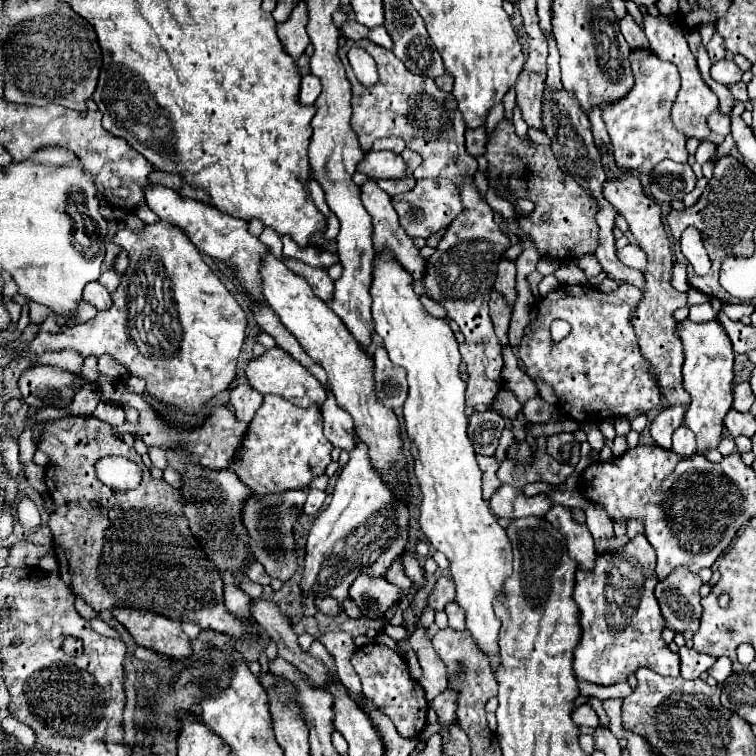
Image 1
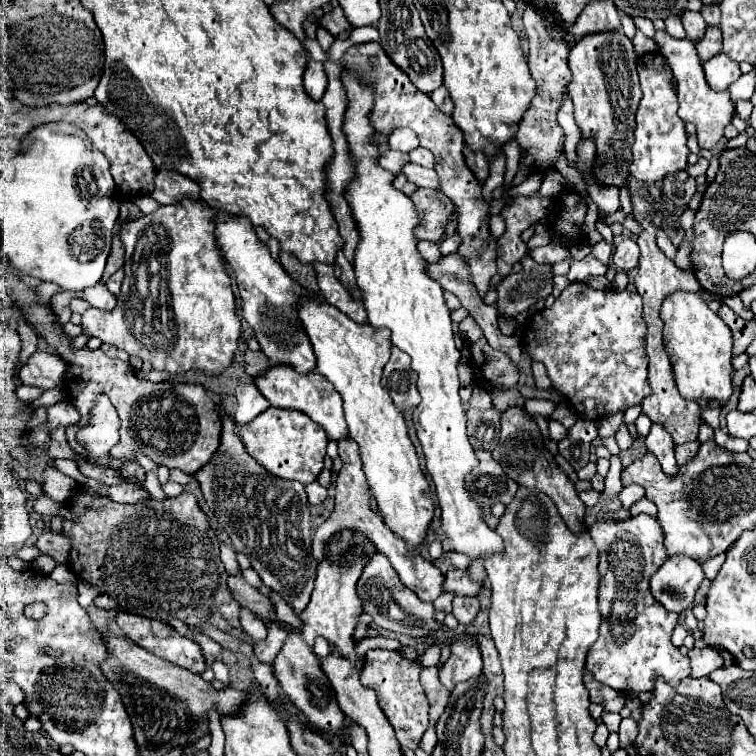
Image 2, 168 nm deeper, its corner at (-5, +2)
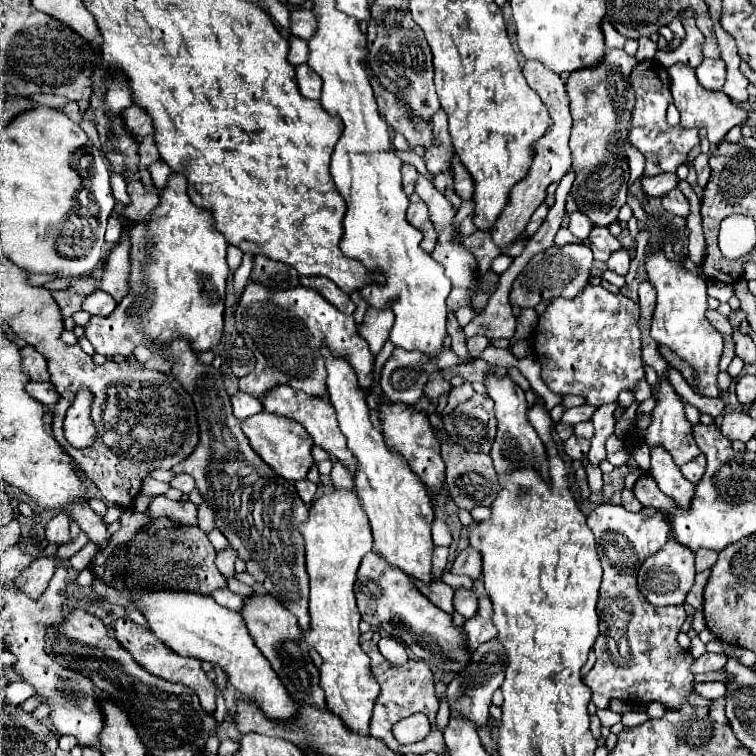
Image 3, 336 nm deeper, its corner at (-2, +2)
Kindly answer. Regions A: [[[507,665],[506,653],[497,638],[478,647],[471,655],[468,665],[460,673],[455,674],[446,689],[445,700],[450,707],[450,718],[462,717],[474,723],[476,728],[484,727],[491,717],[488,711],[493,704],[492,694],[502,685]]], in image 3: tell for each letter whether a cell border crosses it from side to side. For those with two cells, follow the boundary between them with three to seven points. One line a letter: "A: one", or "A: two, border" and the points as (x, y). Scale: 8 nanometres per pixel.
A: one

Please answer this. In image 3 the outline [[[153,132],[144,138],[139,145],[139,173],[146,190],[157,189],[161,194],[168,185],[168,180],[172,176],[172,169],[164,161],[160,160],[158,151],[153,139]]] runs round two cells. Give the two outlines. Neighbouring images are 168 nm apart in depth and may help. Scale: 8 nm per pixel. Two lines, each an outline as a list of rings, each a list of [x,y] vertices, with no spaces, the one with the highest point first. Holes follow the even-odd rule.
[[[153,132],[144,138],[144,141],[139,145],[139,173],[141,174],[141,180],[143,185],[145,185],[146,190],[151,190],[154,188],[154,180],[152,179],[151,173],[149,173],[149,168],[152,163],[160,160],[160,152],[158,151],[156,144],[153,139]]]
[[[159,160],[150,165],[149,171],[152,175],[152,179],[154,180],[154,188],[157,189],[159,194],[161,194],[164,192],[164,189],[166,189],[170,176],[172,176],[172,169],[168,164],[164,163],[164,161]]]

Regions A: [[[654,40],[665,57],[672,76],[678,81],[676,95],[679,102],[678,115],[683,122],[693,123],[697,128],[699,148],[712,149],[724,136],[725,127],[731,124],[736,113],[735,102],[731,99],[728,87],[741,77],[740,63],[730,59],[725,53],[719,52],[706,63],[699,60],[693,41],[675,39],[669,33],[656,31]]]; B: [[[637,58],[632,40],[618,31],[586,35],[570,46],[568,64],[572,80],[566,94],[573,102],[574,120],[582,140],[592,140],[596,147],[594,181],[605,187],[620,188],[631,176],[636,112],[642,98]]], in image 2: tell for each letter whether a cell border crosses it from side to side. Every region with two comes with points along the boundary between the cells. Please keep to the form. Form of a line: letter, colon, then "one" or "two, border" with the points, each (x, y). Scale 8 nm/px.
A: two, border (702, 63), (701, 66), (706, 82), (715, 90), (727, 90)
B: one

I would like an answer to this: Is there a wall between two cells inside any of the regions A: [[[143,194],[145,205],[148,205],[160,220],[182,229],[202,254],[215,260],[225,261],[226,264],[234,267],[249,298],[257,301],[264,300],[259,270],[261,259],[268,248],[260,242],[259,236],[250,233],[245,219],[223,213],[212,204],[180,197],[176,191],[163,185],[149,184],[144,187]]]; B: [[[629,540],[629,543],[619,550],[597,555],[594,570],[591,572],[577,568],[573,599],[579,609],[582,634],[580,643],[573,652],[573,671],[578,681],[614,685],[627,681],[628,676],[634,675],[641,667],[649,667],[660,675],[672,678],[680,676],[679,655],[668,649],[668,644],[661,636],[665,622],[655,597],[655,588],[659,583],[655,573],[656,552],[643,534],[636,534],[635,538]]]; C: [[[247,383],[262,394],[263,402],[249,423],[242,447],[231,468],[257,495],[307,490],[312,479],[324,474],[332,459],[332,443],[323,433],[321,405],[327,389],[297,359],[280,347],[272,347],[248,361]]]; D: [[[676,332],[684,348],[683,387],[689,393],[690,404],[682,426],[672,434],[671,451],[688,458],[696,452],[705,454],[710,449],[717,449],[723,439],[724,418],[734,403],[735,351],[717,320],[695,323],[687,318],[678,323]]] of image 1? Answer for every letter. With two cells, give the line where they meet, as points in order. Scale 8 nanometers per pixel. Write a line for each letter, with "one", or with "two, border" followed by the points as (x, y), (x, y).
A: one
B: one
C: two, border (263, 396), (266, 393), (278, 394), (298, 406), (308, 406), (313, 403), (320, 406)
D: two, border (683, 423), (694, 435), (697, 451)

